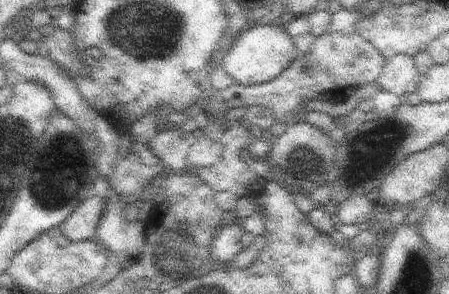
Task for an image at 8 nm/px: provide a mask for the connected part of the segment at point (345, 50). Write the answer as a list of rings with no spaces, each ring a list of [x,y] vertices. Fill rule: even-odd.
[[[329,31],[315,39],[309,53],[299,53],[295,57],[295,61],[287,67],[287,71],[283,71],[273,81],[255,85],[255,87],[233,83],[219,93],[229,109],[231,107],[247,109],[249,105],[257,105],[259,109],[267,107],[269,109],[267,113],[271,113],[275,121],[291,127],[295,123],[307,121],[307,115],[309,115],[309,111],[305,111],[307,101],[311,101],[311,99],[319,99],[319,101],[347,99],[347,97],[343,97],[343,95],[347,95],[347,91],[351,93],[353,89],[359,89],[367,83],[377,83],[383,73],[385,63],[387,63],[385,55],[381,55],[381,51],[371,41],[367,41],[363,35],[359,35],[355,31],[351,35]]]

